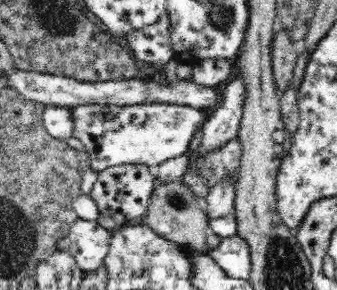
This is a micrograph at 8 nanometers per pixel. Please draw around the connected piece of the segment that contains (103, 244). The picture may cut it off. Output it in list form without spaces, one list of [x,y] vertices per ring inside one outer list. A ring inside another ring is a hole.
[[[75,219],[70,224],[67,239],[68,251],[76,260],[81,271],[86,274],[95,272],[103,266],[103,260],[107,256],[112,232],[97,221]]]

